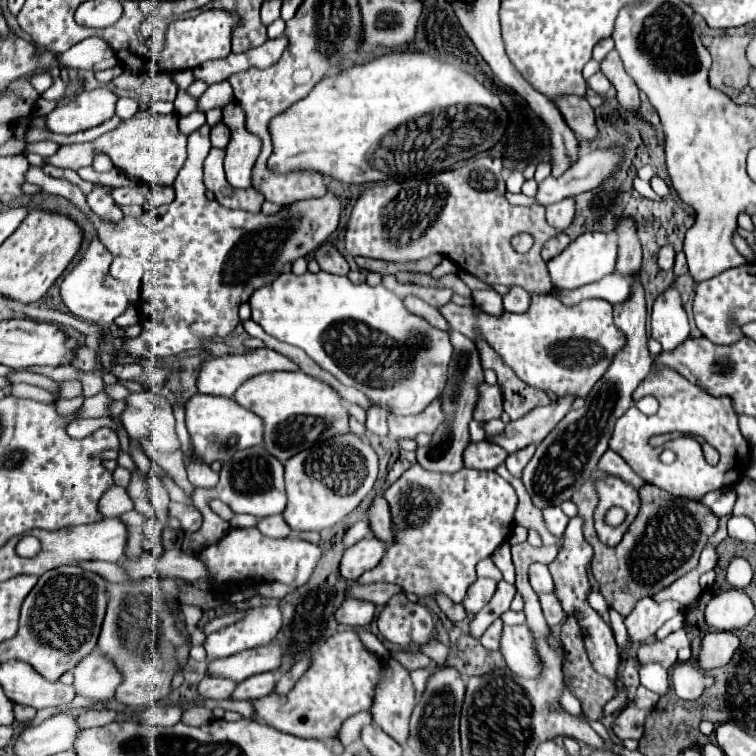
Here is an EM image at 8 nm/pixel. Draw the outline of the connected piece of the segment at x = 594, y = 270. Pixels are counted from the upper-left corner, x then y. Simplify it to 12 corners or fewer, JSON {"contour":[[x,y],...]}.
{"contour":[[586,232],[548,262],[574,290],[614,272],[616,234]]}

